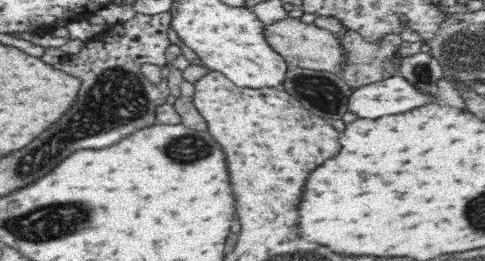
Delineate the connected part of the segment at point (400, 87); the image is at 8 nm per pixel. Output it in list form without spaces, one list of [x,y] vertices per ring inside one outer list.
[[[399,75],[391,78],[355,89],[347,103],[348,111],[360,119],[376,119],[406,113],[430,101]]]

